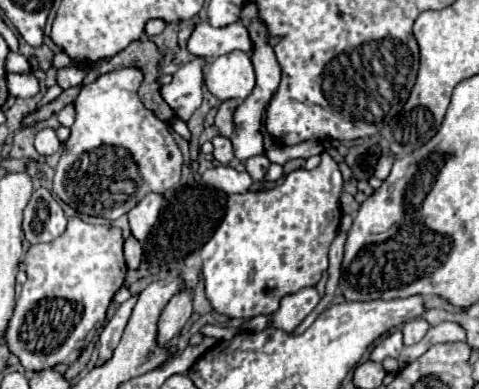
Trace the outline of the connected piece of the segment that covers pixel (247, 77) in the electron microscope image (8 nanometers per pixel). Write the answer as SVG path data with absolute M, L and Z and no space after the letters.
M232 51L212 61L204 79L208 91L220 101L246 99L254 89L254 67L250 55L244 51Z

